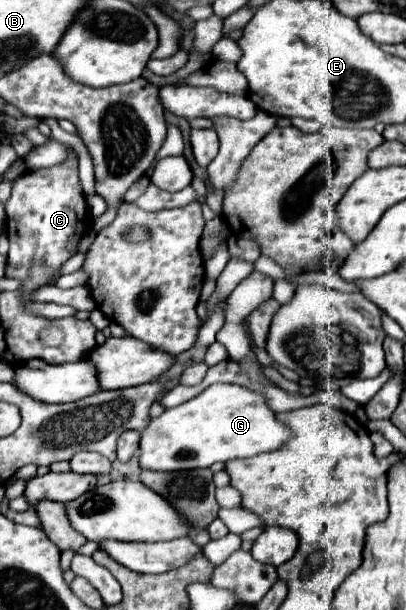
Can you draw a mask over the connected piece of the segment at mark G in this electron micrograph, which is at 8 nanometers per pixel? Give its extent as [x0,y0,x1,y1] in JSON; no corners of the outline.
[140,383,292,471]

